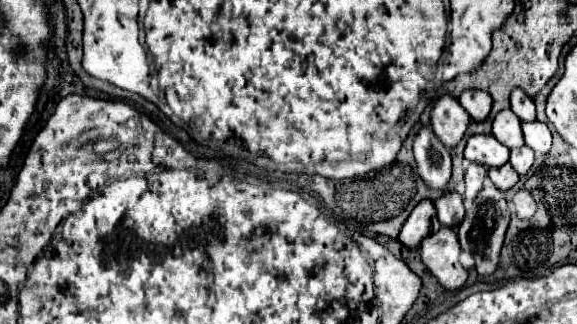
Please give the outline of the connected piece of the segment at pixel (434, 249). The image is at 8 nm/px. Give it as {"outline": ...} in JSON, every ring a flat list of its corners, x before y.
{"outline":[[440,227,438,233,428,235,420,245,422,263,438,279,438,283,448,291,458,291,464,287,468,273,460,265,460,243,456,231,450,227]]}

